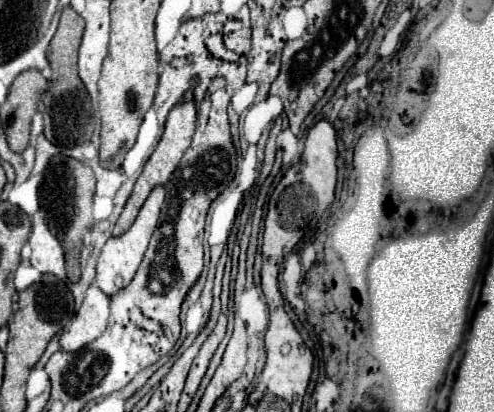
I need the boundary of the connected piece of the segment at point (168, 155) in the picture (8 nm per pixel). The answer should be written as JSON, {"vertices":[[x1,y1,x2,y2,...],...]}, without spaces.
{"vertices":[[191,99,191,101,181,101,181,103,177,103,177,105,169,111,167,121,165,121,165,133,161,135,161,141,159,141,159,145,155,147,153,155,149,157,149,161,147,161,141,177,137,179,137,183,135,183,135,187,133,187,133,193,131,193,125,209,121,211,115,227,113,227,113,235,121,235,123,231,127,231,127,229,131,227,131,223,135,221,135,215,137,215,139,209,143,207,143,203,145,203,147,195,151,193,151,189,157,187,157,185,165,185,165,183,167,183,167,179,171,177,171,173,173,173,175,167,179,165,185,149,191,145,191,137,193,137,193,133,195,133,195,119,197,119,197,109,195,109,195,101,193,101,193,99]]}

